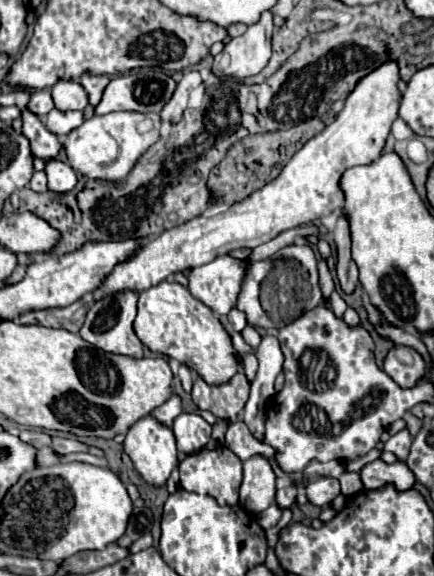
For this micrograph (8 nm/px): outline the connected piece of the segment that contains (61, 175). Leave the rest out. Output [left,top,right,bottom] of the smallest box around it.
[46,159,76,195]

